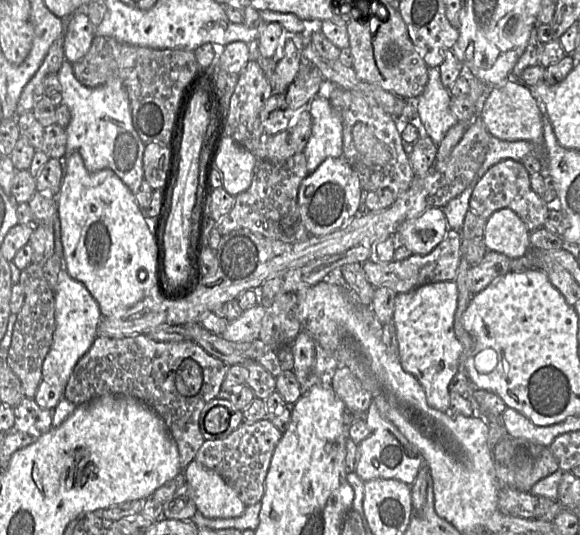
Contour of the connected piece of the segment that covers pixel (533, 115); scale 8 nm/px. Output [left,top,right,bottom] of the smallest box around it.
[480,77,550,178]

